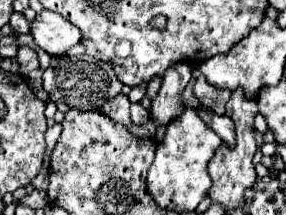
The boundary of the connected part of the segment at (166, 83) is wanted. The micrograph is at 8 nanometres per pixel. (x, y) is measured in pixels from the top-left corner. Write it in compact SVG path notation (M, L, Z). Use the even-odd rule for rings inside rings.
M181 62L179 66L173 66L167 70L167 78L163 78L159 94L153 98L149 114L155 126L169 124L175 116L179 116L183 108L181 94L191 80L191 66L187 62Z

